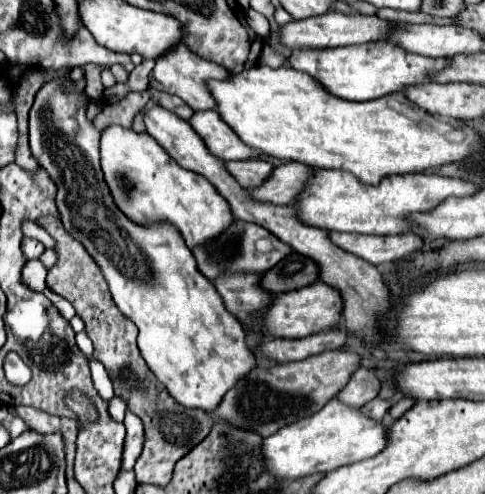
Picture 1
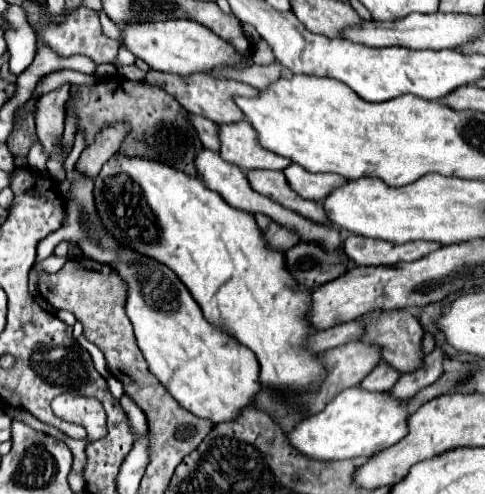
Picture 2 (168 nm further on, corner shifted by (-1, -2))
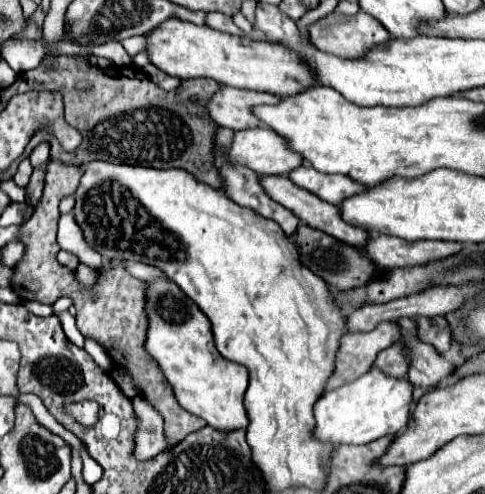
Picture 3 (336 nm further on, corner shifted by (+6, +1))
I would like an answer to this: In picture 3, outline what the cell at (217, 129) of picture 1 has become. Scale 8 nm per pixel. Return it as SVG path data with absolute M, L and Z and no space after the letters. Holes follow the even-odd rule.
M269 128L235 132L229 156L233 164L247 166L263 176L287 176L305 162L299 152L289 148L289 142L283 136Z

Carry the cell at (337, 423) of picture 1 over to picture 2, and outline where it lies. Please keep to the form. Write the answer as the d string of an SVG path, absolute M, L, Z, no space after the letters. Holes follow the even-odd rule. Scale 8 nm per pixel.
M358 387L344 389L336 395L324 411L302 419L290 433L290 445L308 459L314 461L342 461L354 457L372 457L378 451L392 447L402 437L406 437L408 411L404 401L388 399L386 393L360 391Z

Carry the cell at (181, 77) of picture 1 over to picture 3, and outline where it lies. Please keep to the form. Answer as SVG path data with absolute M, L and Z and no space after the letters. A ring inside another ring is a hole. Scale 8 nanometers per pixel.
M221 86L221 90L215 92L207 108L209 108L211 118L219 126L225 126L231 130L247 130L247 128L261 126L259 118L251 112L255 106L279 104L279 100L281 98L275 94Z

